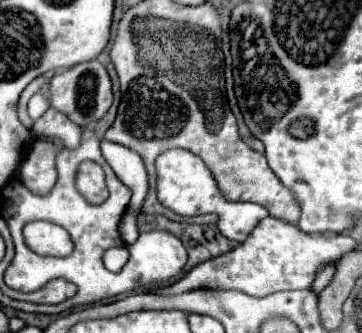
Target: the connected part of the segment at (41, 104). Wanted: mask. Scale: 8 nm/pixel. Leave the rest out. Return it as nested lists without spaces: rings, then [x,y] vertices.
[[[36,93],[28,103],[28,113],[30,113],[32,119],[38,119],[48,107],[50,107],[50,99],[44,97],[42,93]]]

